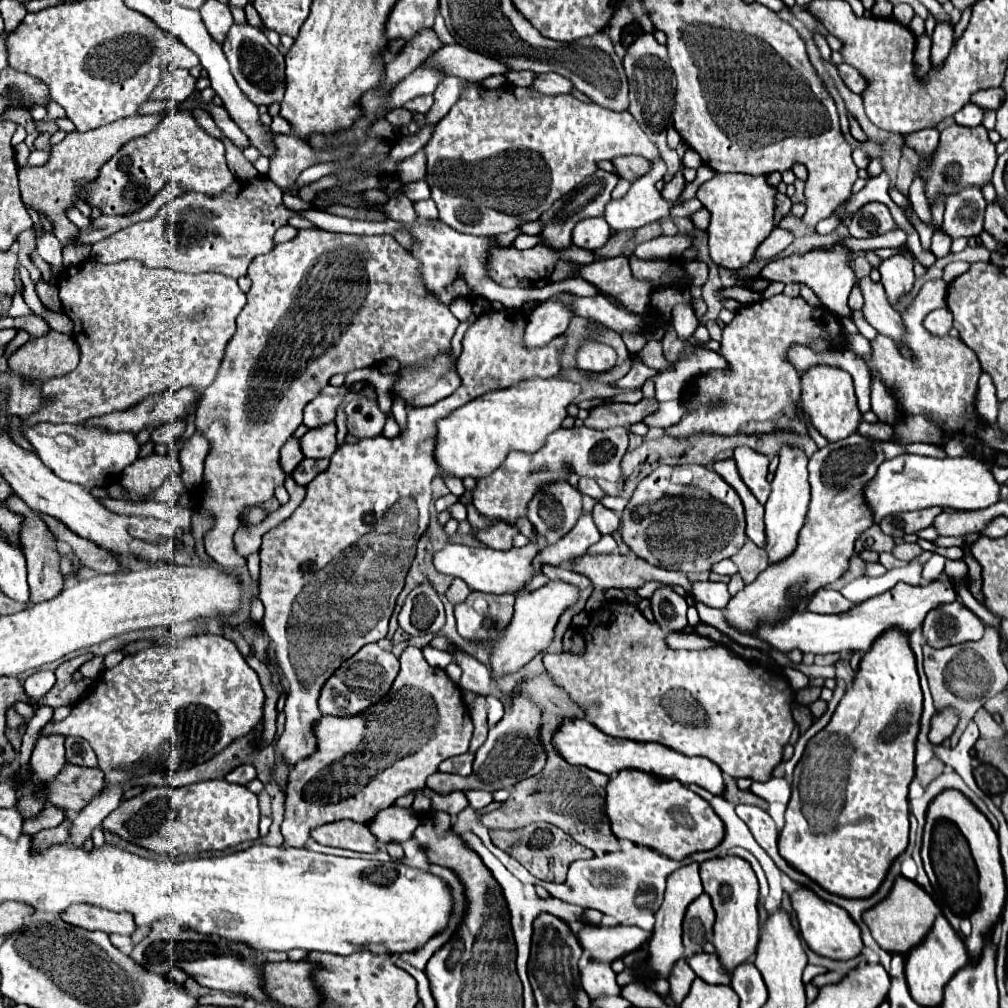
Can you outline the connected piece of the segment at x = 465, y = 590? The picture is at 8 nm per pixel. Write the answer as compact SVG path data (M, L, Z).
M454 579L452 581L452 585L448 587L448 591L446 591L446 597L448 597L448 601L450 603L462 603L466 597L470 595L470 587L462 581L462 579Z

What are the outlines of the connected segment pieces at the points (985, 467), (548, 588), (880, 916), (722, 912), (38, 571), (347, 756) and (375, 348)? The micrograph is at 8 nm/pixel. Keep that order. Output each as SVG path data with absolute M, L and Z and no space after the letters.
M906 453L890 461L884 461L878 467L878 473L866 487L864 497L868 507L874 511L874 519L878 523L884 515L890 513L916 511L934 505L958 511L984 509L1000 501L1000 483L996 483L992 475L992 463L988 463L988 459L976 459L976 457L932 459Z
M548 581L544 587L538 587L534 591L522 593L516 597L516 609L512 623L506 627L504 637L494 645L492 649L492 671L494 675L506 675L506 673L516 673L522 669L530 659L534 659L538 653L546 651L546 647L554 639L554 627L560 619L560 615L572 607L580 597L580 589L576 585L564 583L564 581Z
M898 877L888 899L884 903L878 903L872 911L866 911L864 921L868 923L872 937L884 951L906 955L910 949L916 947L916 943L922 943L922 939L930 933L928 929L932 929L938 913L940 907L920 885L906 877Z
M724 857L724 859L710 859L700 865L700 879L704 885L704 893L710 895L712 907L716 911L714 923L714 947L722 965L732 971L734 967L742 965L756 953L758 945L758 879L748 861L740 857Z
M14 495L12 499L6 501L8 509L12 509L14 513L22 515L24 517L24 523L22 523L22 549L24 549L24 555L26 555L26 563L28 563L28 585L30 585L30 601L32 603L38 603L38 601L48 601L52 597L56 597L62 587L64 587L64 577L60 573L60 553L58 553L58 547L56 547L56 537L48 531L46 523L32 513L32 509L28 505L24 505L24 501Z
M406 647L400 655L400 673L388 695L380 703L376 703L376 707L364 711L364 715L350 719L324 715L320 723L316 723L316 737L316 755L302 759L288 773L284 821L280 827L280 833L284 837L282 847L306 847L312 829L338 819L370 823L378 811L394 805L398 797L408 793L414 795L414 811L426 813L430 809L430 797L422 793L426 779L438 771L438 765L444 759L468 751L472 737L472 719L468 717L468 707L464 703L460 687L446 675L446 671L440 667L430 667L420 649Z
M298 229L298 235L292 241L280 243L276 245L270 253L266 255L258 255L254 259L254 263L248 267L248 277L252 279L252 287L248 291L248 303L244 305L244 309L240 311L236 323L238 329L234 333L234 337L230 339L228 347L226 347L226 355L222 359L222 365L218 369L218 375L214 379L214 383L202 393L200 405L196 409L196 429L208 439L210 443L210 451L206 455L204 461L204 489L198 493L198 507L204 509L206 513L210 513L214 517L214 525L212 529L206 531L206 539L204 539L204 549L206 553L224 569L228 571L242 571L246 565L246 559L242 559L236 551L234 551L234 543L232 543L232 535L240 525L240 515L250 509L250 507L258 507L264 501L268 501L274 495L274 489L284 485L286 481L286 473L282 471L282 467L278 465L278 453L280 447L292 437L292 433L300 427L302 423L302 411L304 407L320 395L320 391L328 385L328 379L336 373L346 375L352 369L362 369L362 367L376 367L380 365L384 359L388 357L396 357L400 361L402 367L414 365L420 359L438 355L446 349L450 349L450 341L452 335L458 327L458 319L450 313L448 307L440 307L440 303L436 303L432 299L432 295L428 295L428 291L424 291L424 287L420 287L420 279L416 279L416 267L418 263L412 259L412 255L408 255L408 251L404 247L400 247L396 243L396 239L392 235L376 235L376 237L360 237L360 235L346 235L346 233L330 233L330 231L322 231L322 229Z

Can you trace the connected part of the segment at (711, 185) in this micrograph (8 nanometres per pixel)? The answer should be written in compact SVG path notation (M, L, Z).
M716 173L712 179L700 185L696 197L702 201L702 205L710 211L712 217L706 231L710 235L710 257L714 259L716 265L726 269L742 269L744 263L748 265L752 261L756 247L774 229L774 195L776 195L776 187L770 187L764 175L750 177L742 173Z

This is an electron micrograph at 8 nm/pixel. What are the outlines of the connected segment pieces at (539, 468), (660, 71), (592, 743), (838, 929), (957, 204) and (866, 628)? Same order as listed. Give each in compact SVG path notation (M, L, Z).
M576 425L572 429L558 429L548 435L546 447L532 455L512 453L508 459L486 477L476 479L476 487L472 491L472 503L480 515L490 521L490 527L484 531L472 531L474 539L482 545L498 551L508 551L514 547L514 537L520 533L516 521L526 517L528 503L532 497L550 483L566 481L568 471L576 473L578 477L590 479L606 479L616 481L622 475L620 461L628 449L628 433L624 427L610 427L610 429L592 429L586 425Z
M642 35L626 49L626 57L622 59L622 65L630 83L628 111L640 123L640 127L652 139L652 143L658 145L660 155L666 161L667 173L663 180L667 183L680 169L678 155L674 155L674 151L666 145L666 129L672 123L672 111L674 111L674 81L672 81L672 69L668 63L668 51L664 45L660 45L654 39L654 35Z
M586 719L566 721L560 727L560 731L556 731L554 743L556 743L556 751L560 751L560 755L570 765L584 765L584 767L590 767L590 769L604 773L608 777L620 773L622 769L638 769L644 773L654 773L656 777L662 777L662 779L680 781L682 785L696 783L714 795L722 795L722 791L724 791L722 771L710 759L680 755L664 745L658 745L658 743L636 743L636 741L628 741L628 739L608 737L606 733L598 731L596 725L588 723Z
M800 887L796 893L790 895L790 899L792 899L792 907L796 911L798 923L800 923L802 937L814 953L828 957L828 959L836 959L836 961L848 961L848 959L854 959L856 955L860 955L860 951L864 947L862 937L860 937L860 927L852 921L852 917L848 915L846 909L842 909L834 903L822 901L818 895L814 895L806 887Z
M968 187L960 191L960 195L948 197L942 231L950 235L950 239L976 237L984 229L984 211L986 201L982 197L982 191Z
M940 577L928 585L906 585L906 583L898 583L894 589L876 595L856 607L852 607L848 613L840 613L840 615L818 615L818 613L792 613L784 623L778 623L774 627L770 625L760 625L756 629L754 635L758 635L760 639L768 641L774 649L778 651L792 651L792 649L800 649L802 653L850 653L850 651L860 651L866 653L872 643L886 631L890 629L900 629L902 633L912 633L914 629L918 629L926 617L928 611L944 605L944 603L952 603L958 599L956 593L956 581L952 577Z

